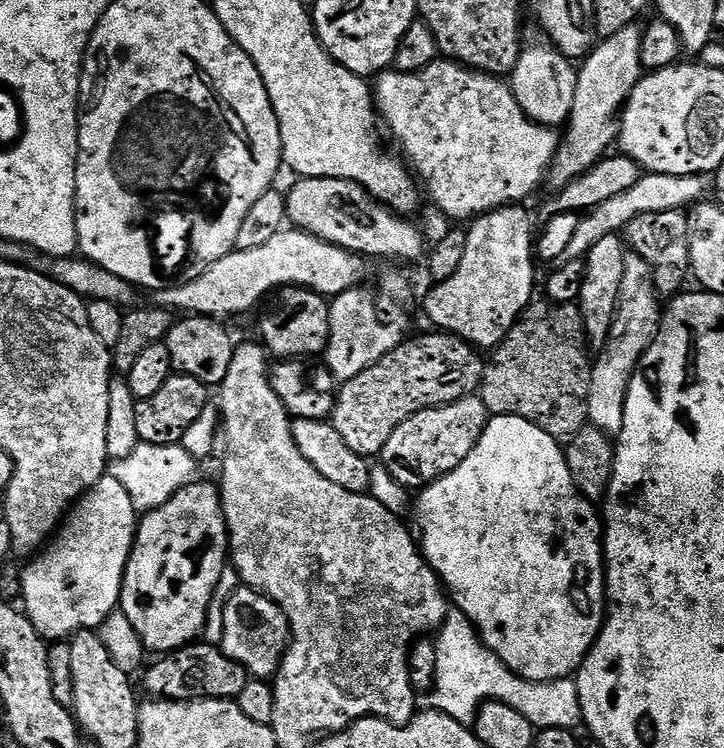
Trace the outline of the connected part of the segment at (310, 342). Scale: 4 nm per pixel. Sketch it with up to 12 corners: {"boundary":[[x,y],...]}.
{"boundary":[[289,286],[260,320],[281,361],[316,356],[330,338],[330,304]]}

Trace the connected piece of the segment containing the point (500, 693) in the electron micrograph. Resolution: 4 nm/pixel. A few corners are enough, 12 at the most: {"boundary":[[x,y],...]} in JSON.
{"boundary":[[463,612],[435,637],[429,709],[471,725],[485,700],[536,730],[576,730],[575,679],[535,684],[484,645]]}

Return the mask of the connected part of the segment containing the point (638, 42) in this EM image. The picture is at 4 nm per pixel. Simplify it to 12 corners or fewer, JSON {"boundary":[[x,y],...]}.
{"boundary":[[639,23],[603,37],[576,74],[547,187],[565,188],[617,143],[644,71]]}

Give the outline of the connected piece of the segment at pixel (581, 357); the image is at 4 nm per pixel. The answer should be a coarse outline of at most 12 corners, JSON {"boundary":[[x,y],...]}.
{"boundary":[[579,303],[528,305],[478,395],[571,438],[593,357]]}

